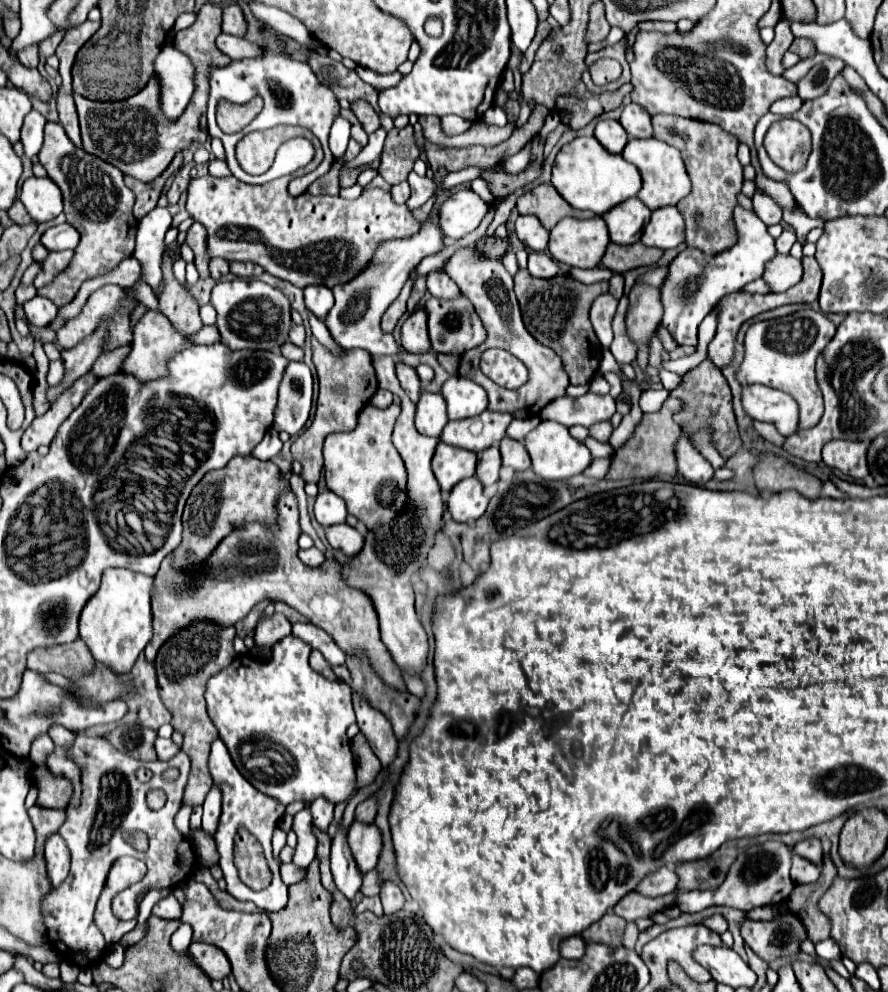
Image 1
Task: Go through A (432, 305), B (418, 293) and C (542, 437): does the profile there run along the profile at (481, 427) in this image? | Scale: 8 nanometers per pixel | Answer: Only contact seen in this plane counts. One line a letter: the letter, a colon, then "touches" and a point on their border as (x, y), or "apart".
A: apart
B: apart
C: apart

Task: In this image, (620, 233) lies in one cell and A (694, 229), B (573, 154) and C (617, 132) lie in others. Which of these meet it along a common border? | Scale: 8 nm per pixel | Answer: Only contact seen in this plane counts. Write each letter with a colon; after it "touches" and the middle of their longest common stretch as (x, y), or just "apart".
A: apart
B: touches (617, 203)
C: apart

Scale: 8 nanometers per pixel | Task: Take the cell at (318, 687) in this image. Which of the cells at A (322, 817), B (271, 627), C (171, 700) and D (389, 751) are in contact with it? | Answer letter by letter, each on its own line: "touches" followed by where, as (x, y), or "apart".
A: touches (324, 798)
B: touches (281, 639)
C: touches (205, 698)
D: touches (353, 707)

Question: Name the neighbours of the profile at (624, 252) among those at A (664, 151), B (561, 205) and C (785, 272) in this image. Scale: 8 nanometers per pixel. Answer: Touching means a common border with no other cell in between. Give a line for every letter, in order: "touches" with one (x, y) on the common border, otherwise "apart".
A: apart
B: apart
C: apart

